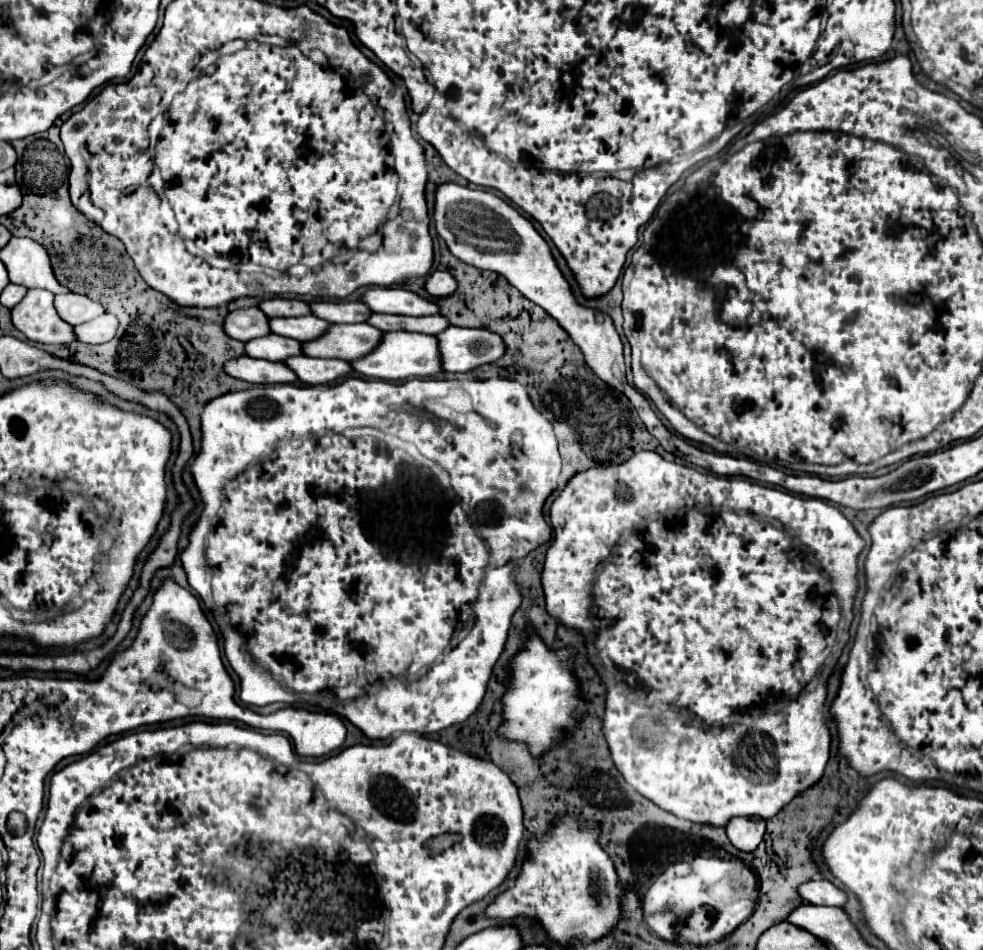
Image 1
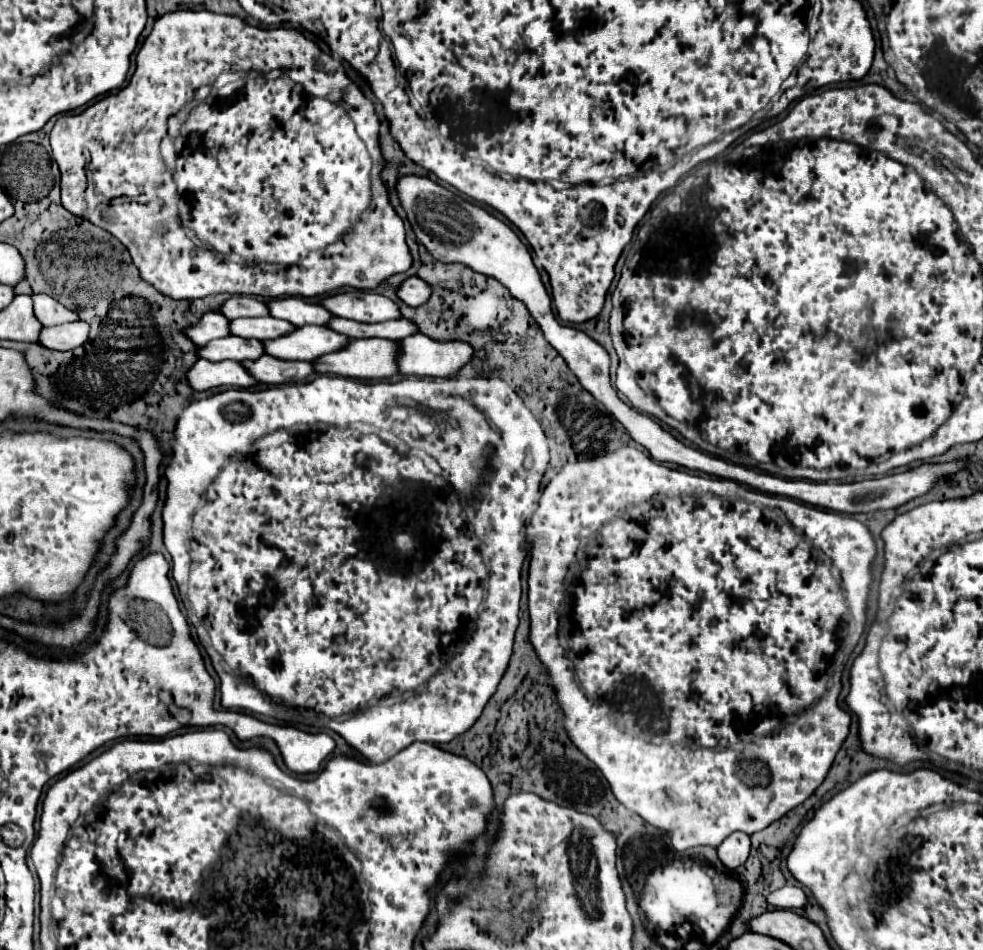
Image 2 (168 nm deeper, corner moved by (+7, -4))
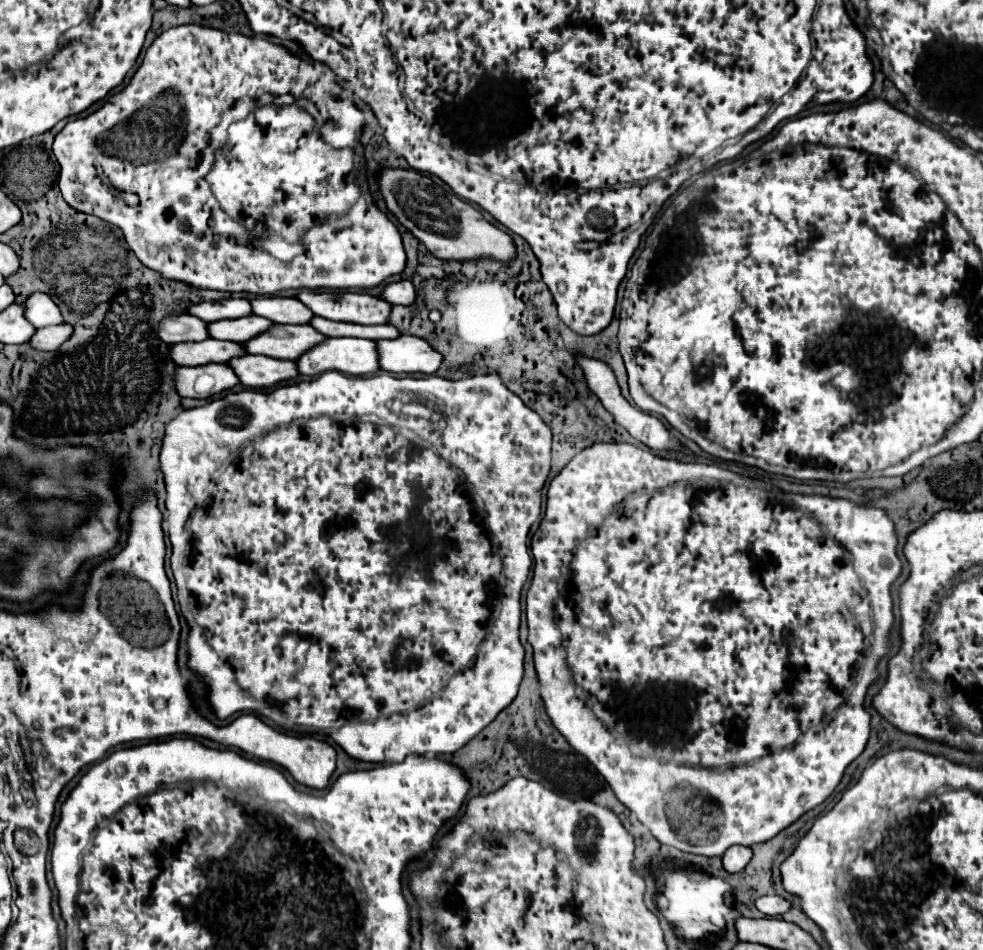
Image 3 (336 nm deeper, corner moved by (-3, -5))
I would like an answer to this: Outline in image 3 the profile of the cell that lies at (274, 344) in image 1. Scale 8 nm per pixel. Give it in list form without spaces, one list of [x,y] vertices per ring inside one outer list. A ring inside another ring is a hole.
[[[204,339],[200,343],[172,345],[172,357],[176,359],[176,363],[188,365],[188,367],[206,365],[206,363],[228,363],[232,357],[242,357],[242,355],[246,355],[244,345],[234,341]]]

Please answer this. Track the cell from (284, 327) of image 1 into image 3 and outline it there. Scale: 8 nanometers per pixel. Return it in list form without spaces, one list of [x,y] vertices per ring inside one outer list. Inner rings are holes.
[[[248,315],[240,319],[224,319],[216,321],[208,327],[212,331],[214,339],[224,339],[224,341],[236,341],[236,343],[246,343],[254,339],[256,335],[266,333],[274,323],[270,319],[264,319],[260,315]]]

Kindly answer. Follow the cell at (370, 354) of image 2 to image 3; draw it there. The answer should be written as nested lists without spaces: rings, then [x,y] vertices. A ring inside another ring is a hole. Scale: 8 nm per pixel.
[[[356,337],[328,339],[328,343],[306,351],[296,363],[298,371],[306,377],[316,377],[326,371],[340,371],[346,375],[370,375],[380,371],[376,343]]]

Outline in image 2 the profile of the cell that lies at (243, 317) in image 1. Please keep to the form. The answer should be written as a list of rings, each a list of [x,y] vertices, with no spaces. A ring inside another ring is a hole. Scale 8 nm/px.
[[[206,312],[196,324],[186,326],[184,334],[186,334],[186,338],[190,338],[196,346],[204,346],[206,342],[210,342],[210,340],[214,340],[214,338],[230,336],[228,324],[230,324],[230,320],[224,318],[222,314],[218,314],[218,312]]]

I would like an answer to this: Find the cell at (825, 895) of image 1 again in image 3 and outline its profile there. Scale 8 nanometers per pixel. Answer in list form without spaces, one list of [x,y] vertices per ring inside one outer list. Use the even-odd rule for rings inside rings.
[[[764,895],[760,899],[756,899],[756,907],[764,913],[764,915],[770,915],[770,917],[776,917],[776,915],[784,915],[786,911],[792,909],[792,903],[780,895]]]

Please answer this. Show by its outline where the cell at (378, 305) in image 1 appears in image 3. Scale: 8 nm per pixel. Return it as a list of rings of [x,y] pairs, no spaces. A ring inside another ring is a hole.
[[[300,291],[298,299],[306,303],[318,317],[332,321],[348,321],[360,325],[380,325],[388,323],[392,305],[382,297],[372,297],[368,293],[312,293]]]

